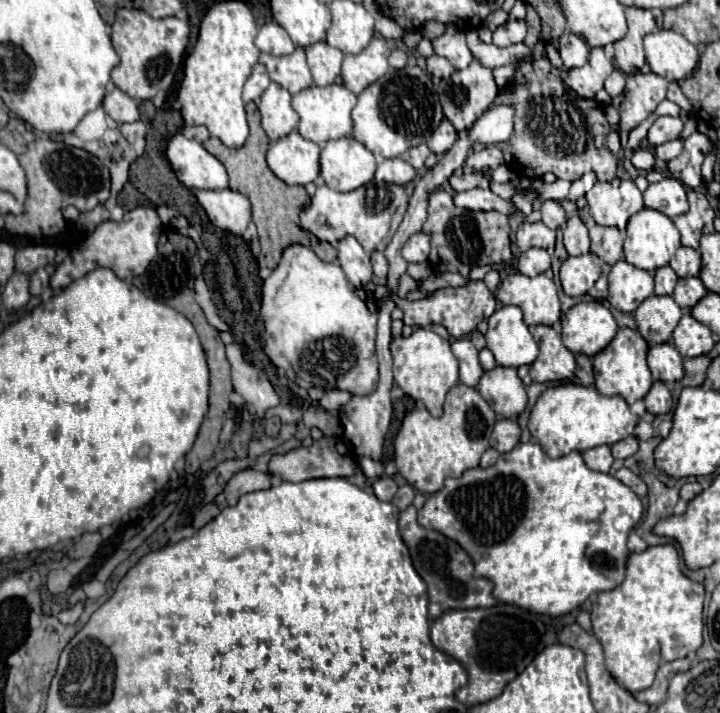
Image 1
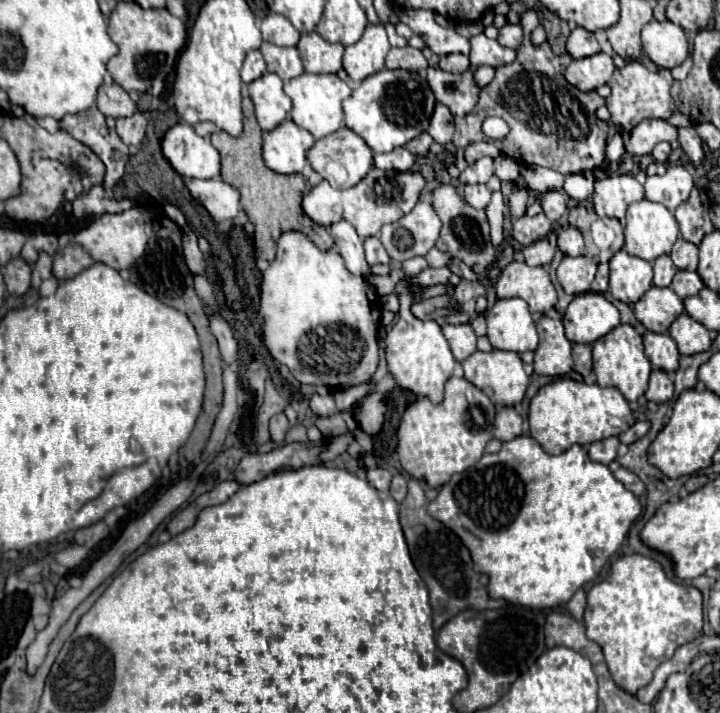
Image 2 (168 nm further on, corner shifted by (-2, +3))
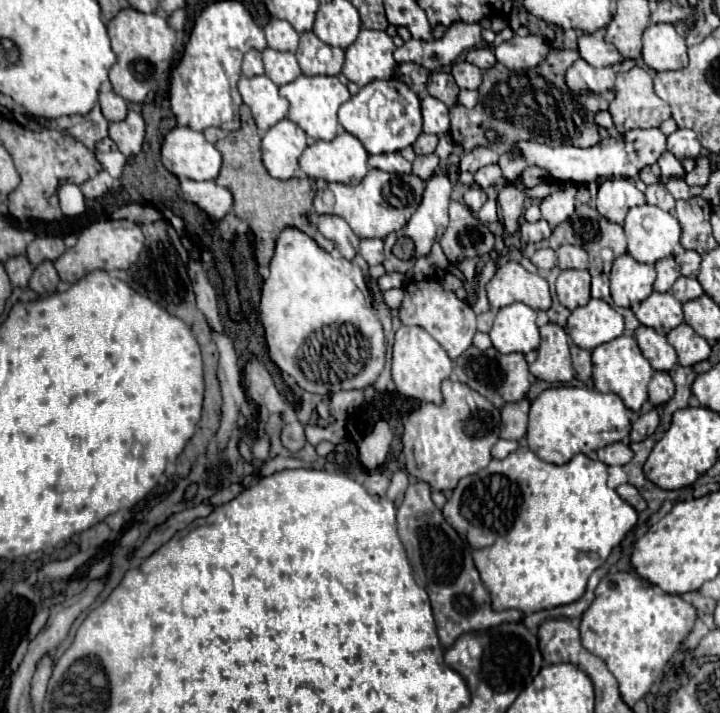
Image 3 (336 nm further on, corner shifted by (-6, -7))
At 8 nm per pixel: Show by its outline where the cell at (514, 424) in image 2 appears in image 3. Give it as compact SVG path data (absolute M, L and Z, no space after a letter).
M506 403L502 407L502 439L524 439L528 427L528 415L520 411L518 403Z

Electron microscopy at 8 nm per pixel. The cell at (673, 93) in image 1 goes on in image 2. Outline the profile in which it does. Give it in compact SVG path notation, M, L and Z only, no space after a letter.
M689 54L688 59L686 59L684 63L676 66L674 69L671 70L672 77L675 80L679 81L684 80L687 77L690 69L692 68L692 65L693 65L692 55Z

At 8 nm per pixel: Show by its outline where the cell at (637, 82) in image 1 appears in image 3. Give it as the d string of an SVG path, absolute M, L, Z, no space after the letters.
M632 67L630 71L616 75L616 87L614 87L614 101L610 103L610 115L614 119L614 125L620 133L626 133L630 129L650 129L660 127L666 119L670 119L670 105L662 101L652 87L652 77L644 67Z

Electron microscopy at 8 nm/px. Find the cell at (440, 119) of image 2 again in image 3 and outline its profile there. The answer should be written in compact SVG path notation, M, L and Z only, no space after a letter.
M424 95L420 99L420 109L422 109L422 123L424 123L424 133L434 133L434 135L444 135L450 131L450 119L448 119L448 107L440 103L432 95Z

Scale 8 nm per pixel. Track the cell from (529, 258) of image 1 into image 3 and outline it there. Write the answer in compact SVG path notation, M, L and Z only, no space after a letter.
M544 247L544 249L538 249L538 251L530 257L530 261L532 261L538 269L542 269L542 271L550 271L550 269L556 265L556 253L554 253L550 247Z

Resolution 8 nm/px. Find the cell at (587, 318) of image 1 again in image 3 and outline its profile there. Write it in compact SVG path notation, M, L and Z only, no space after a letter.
M590 299L588 305L570 313L566 331L578 347L592 351L594 347L620 337L624 333L624 319L606 301Z

